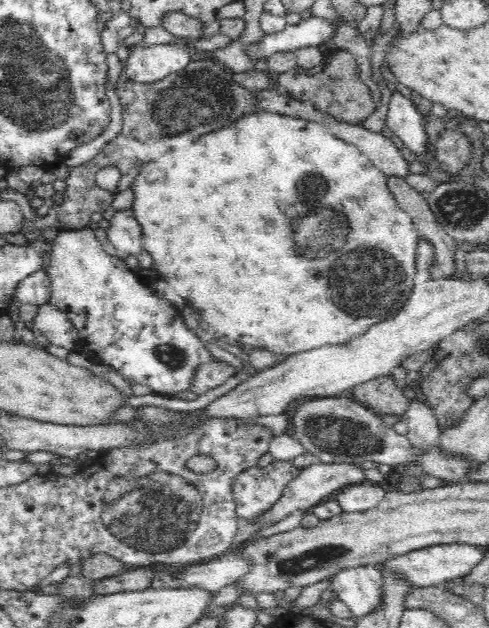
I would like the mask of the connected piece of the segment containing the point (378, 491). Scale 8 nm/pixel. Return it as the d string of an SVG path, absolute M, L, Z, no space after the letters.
M364 480L362 483L342 489L335 495L335 500L339 501L344 512L365 512L377 508L383 502L385 494L385 490L377 483Z

